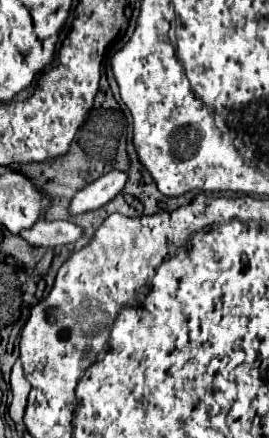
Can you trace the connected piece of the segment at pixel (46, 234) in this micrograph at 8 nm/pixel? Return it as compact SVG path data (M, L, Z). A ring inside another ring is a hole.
M38 221L32 229L18 233L30 247L56 247L74 243L82 229L70 221Z

